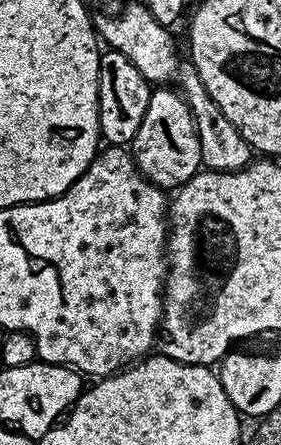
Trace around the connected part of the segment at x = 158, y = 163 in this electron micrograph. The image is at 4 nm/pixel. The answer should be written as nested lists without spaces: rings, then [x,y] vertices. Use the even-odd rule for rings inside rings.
[[[161,85],[150,94],[143,125],[139,125],[139,133],[135,133],[131,144],[131,154],[141,174],[162,189],[182,187],[192,175],[202,170],[197,126],[180,90]]]

